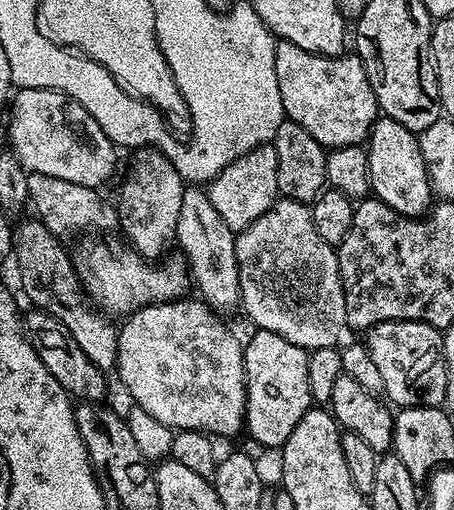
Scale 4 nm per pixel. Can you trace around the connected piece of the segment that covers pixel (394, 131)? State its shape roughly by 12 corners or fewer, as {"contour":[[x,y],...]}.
{"contour":[[379,115],[364,147],[371,193],[425,216],[432,193],[417,135]]}

